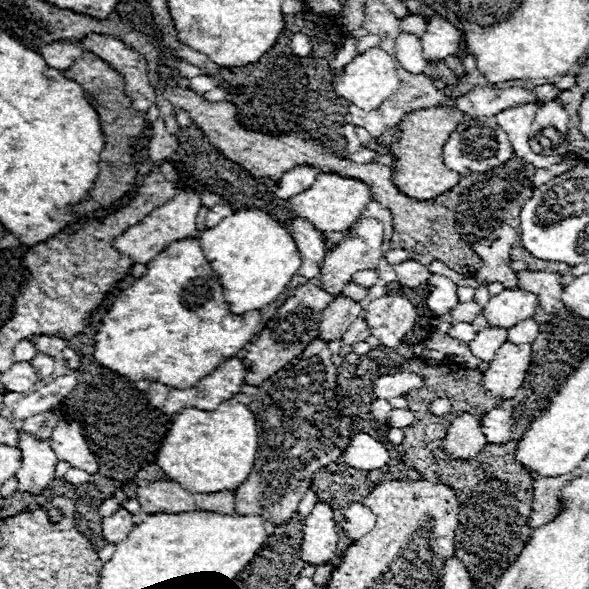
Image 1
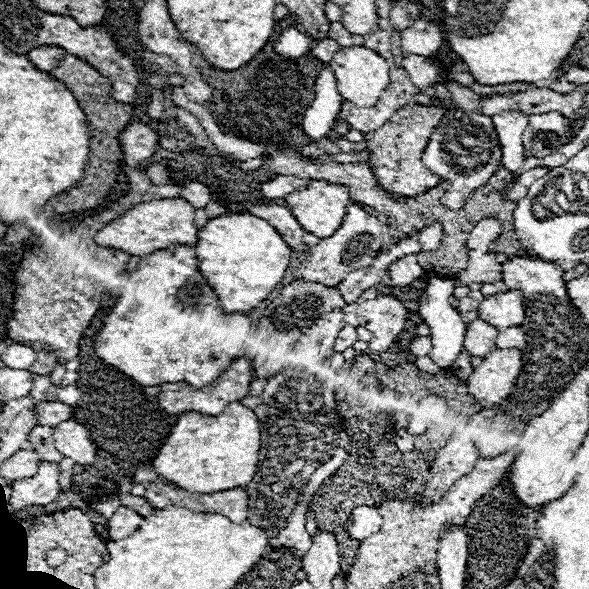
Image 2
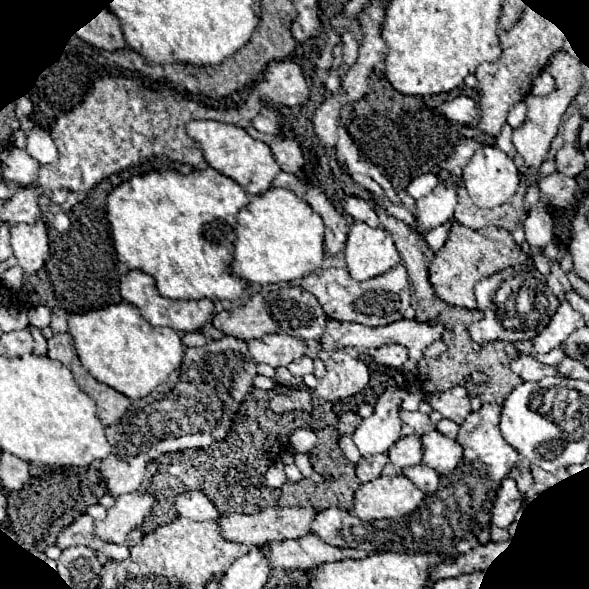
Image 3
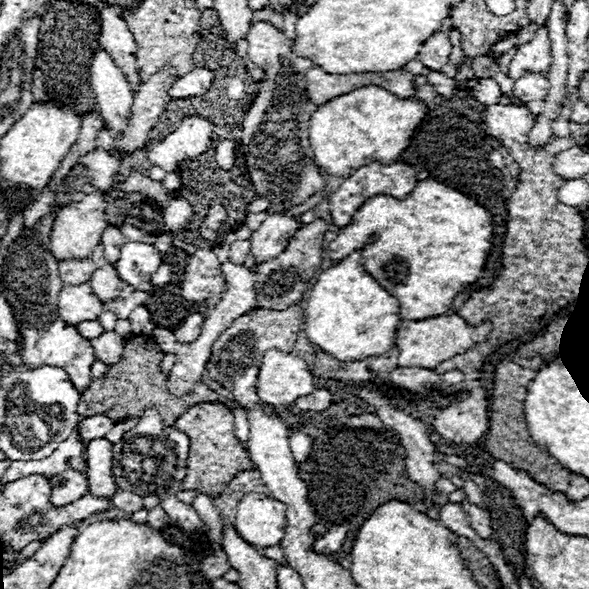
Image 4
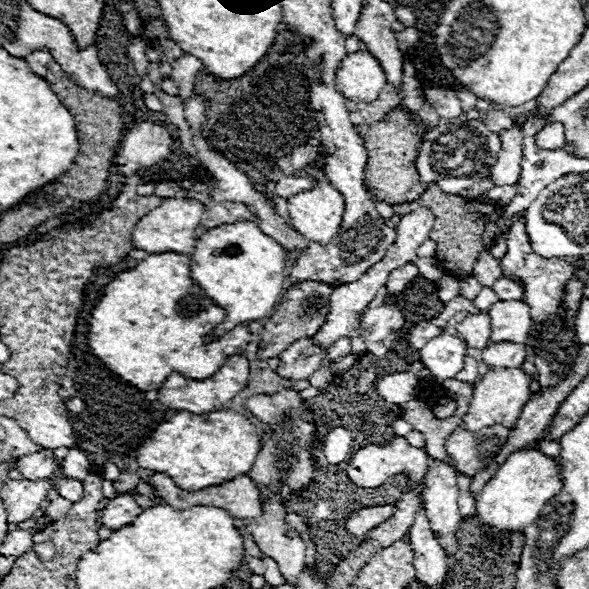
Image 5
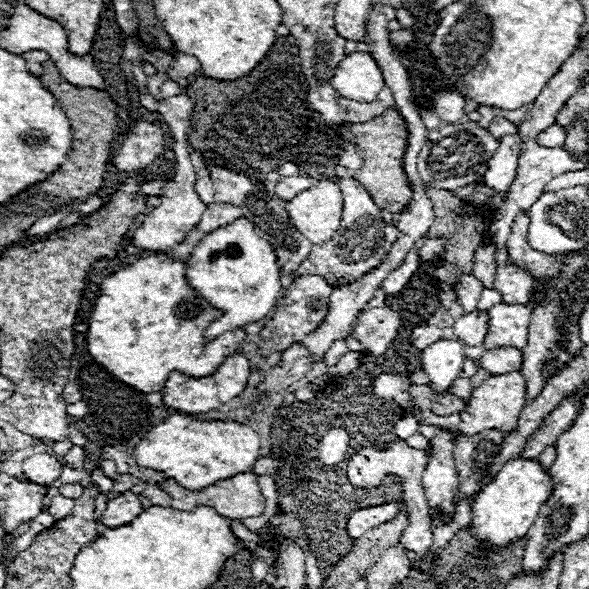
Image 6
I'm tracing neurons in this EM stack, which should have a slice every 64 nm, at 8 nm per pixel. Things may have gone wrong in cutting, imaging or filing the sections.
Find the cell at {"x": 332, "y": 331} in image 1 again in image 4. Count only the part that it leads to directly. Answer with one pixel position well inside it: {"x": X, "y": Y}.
{"x": 269, "y": 239}

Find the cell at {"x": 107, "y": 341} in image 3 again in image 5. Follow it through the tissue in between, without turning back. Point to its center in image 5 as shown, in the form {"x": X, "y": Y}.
{"x": 198, "y": 451}

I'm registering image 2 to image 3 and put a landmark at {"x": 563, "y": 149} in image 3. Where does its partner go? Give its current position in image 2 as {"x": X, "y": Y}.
{"x": 393, "y": 5}

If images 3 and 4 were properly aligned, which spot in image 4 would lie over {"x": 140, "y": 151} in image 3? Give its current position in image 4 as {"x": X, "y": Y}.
{"x": 503, "y": 267}

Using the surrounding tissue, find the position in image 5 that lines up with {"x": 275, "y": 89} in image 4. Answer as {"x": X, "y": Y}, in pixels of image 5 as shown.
{"x": 283, "y": 501}

